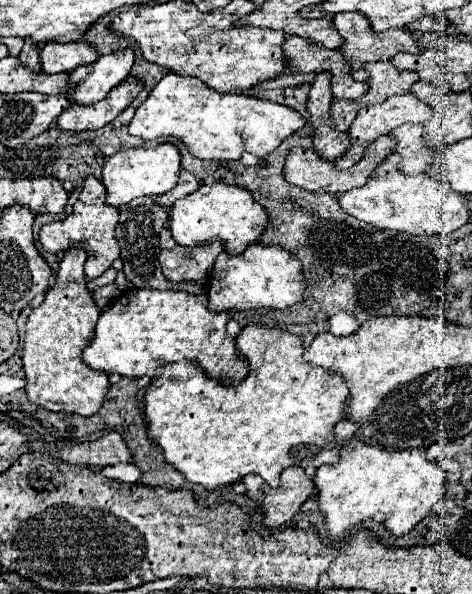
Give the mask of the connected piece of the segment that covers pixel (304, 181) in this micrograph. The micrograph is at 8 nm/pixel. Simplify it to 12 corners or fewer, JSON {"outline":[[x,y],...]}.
{"outline":[[379,136],[355,166],[339,172],[313,150],[287,154],[283,176],[311,192],[343,194],[363,186],[391,154]]}

